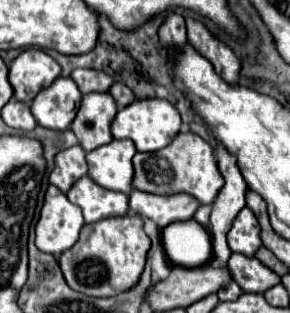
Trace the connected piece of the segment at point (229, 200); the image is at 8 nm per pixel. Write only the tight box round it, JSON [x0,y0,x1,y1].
[210,141,246,265]

